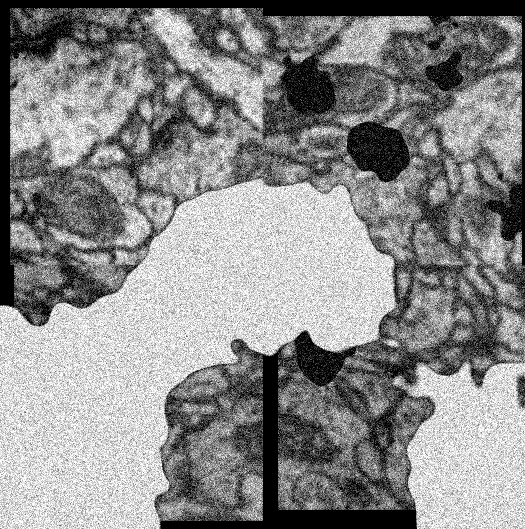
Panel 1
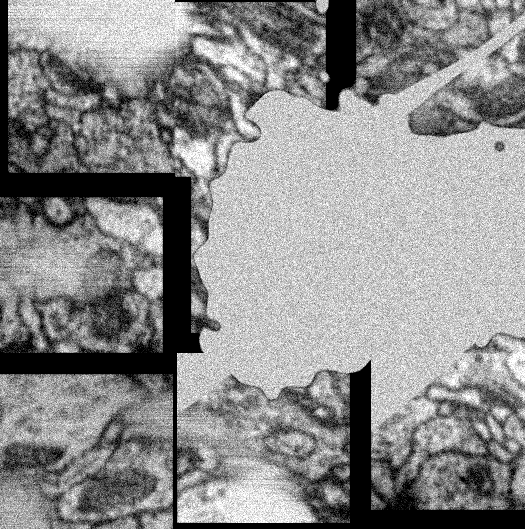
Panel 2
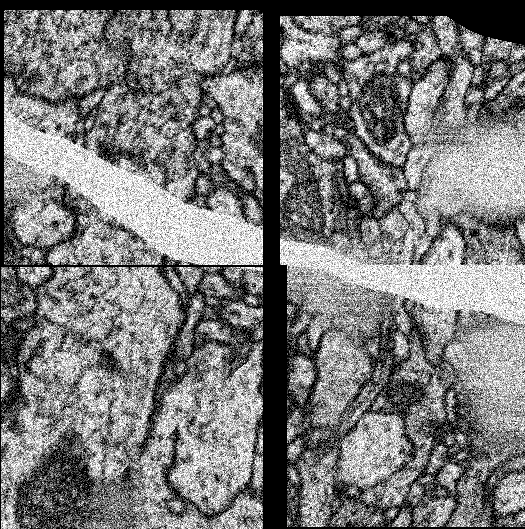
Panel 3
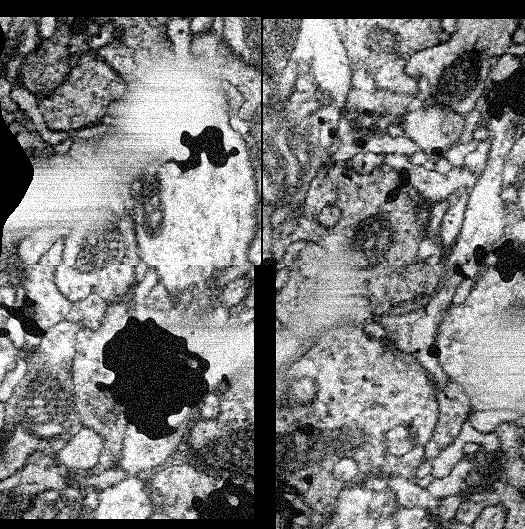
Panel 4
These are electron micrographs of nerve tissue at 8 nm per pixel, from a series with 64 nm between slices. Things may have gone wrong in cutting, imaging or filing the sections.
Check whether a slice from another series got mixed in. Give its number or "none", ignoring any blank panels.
3

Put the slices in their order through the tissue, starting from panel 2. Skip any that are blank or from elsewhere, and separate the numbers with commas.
2, 4, 1

